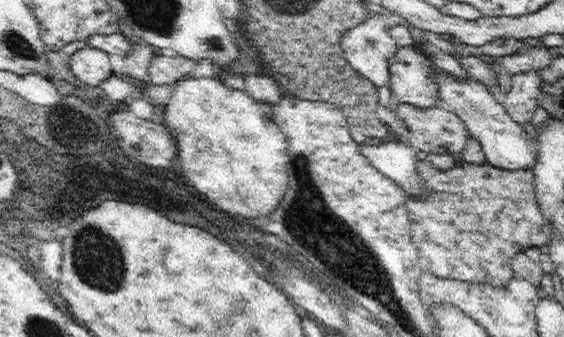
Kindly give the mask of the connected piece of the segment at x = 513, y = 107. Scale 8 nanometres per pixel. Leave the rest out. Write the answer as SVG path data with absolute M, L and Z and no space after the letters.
M537 72L512 75L511 90L506 92L502 105L517 124L527 126L538 107L539 86L542 84Z

